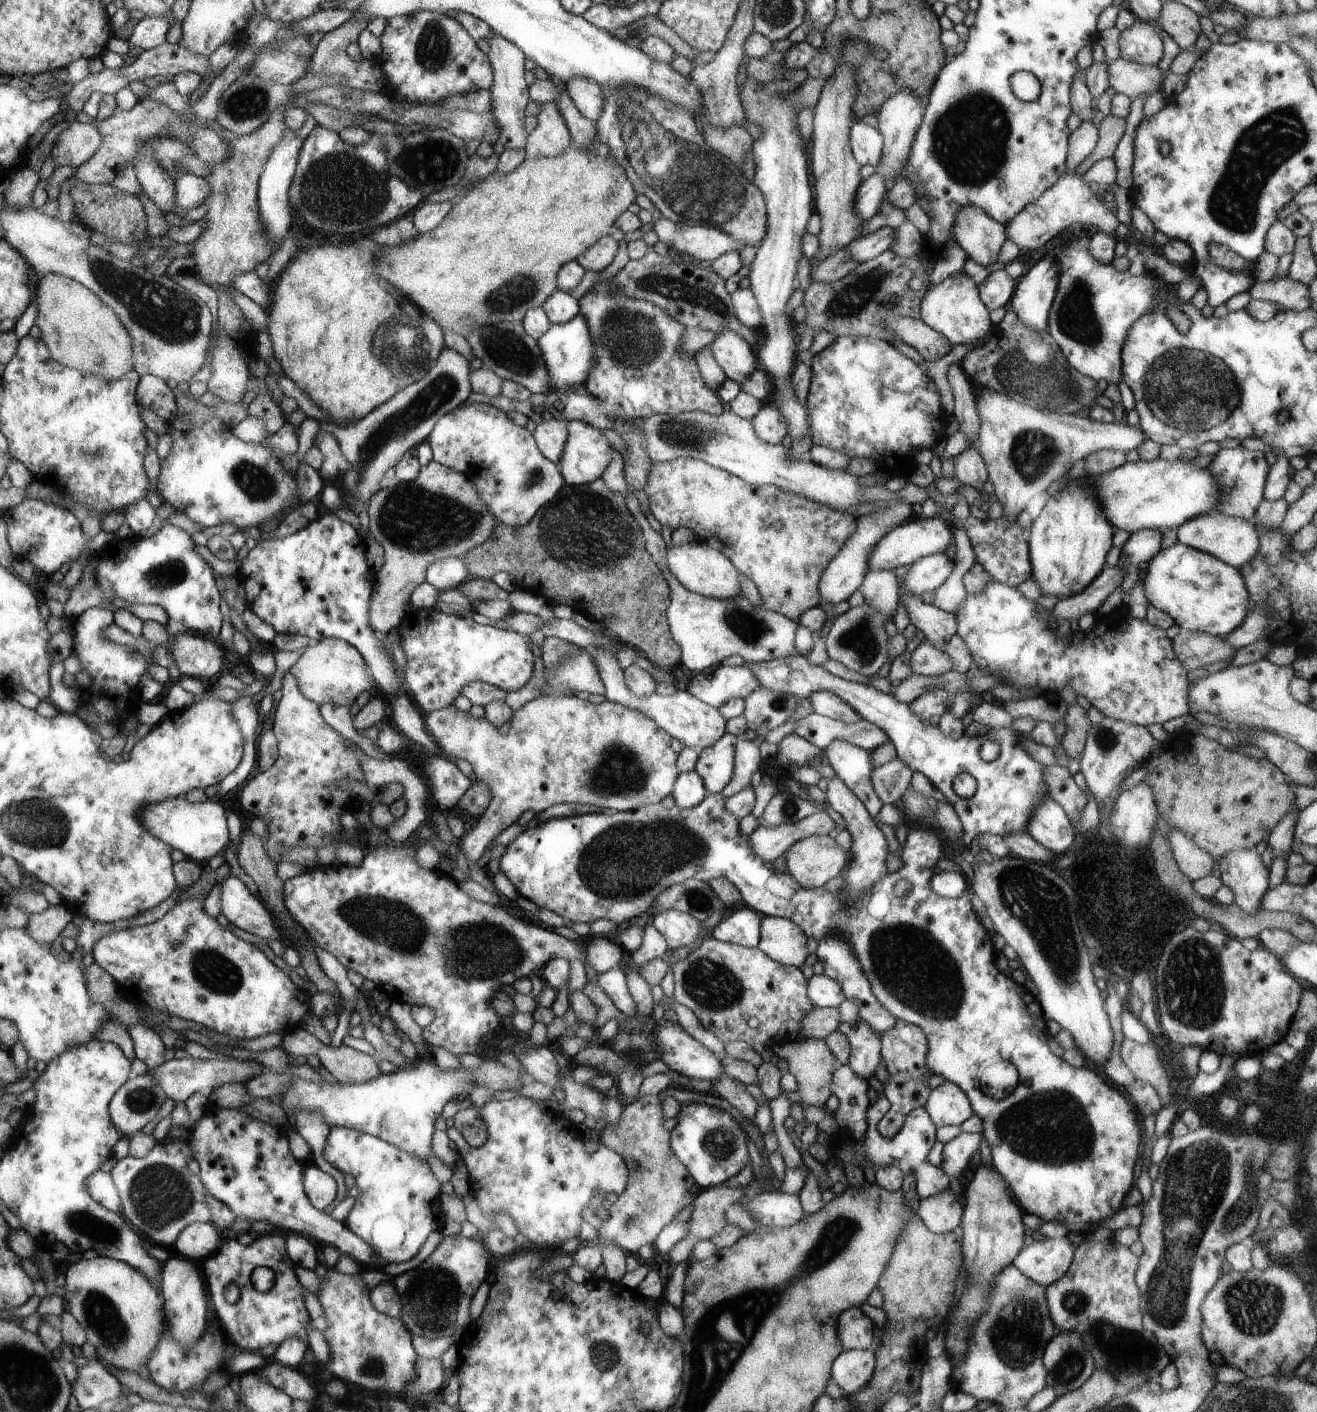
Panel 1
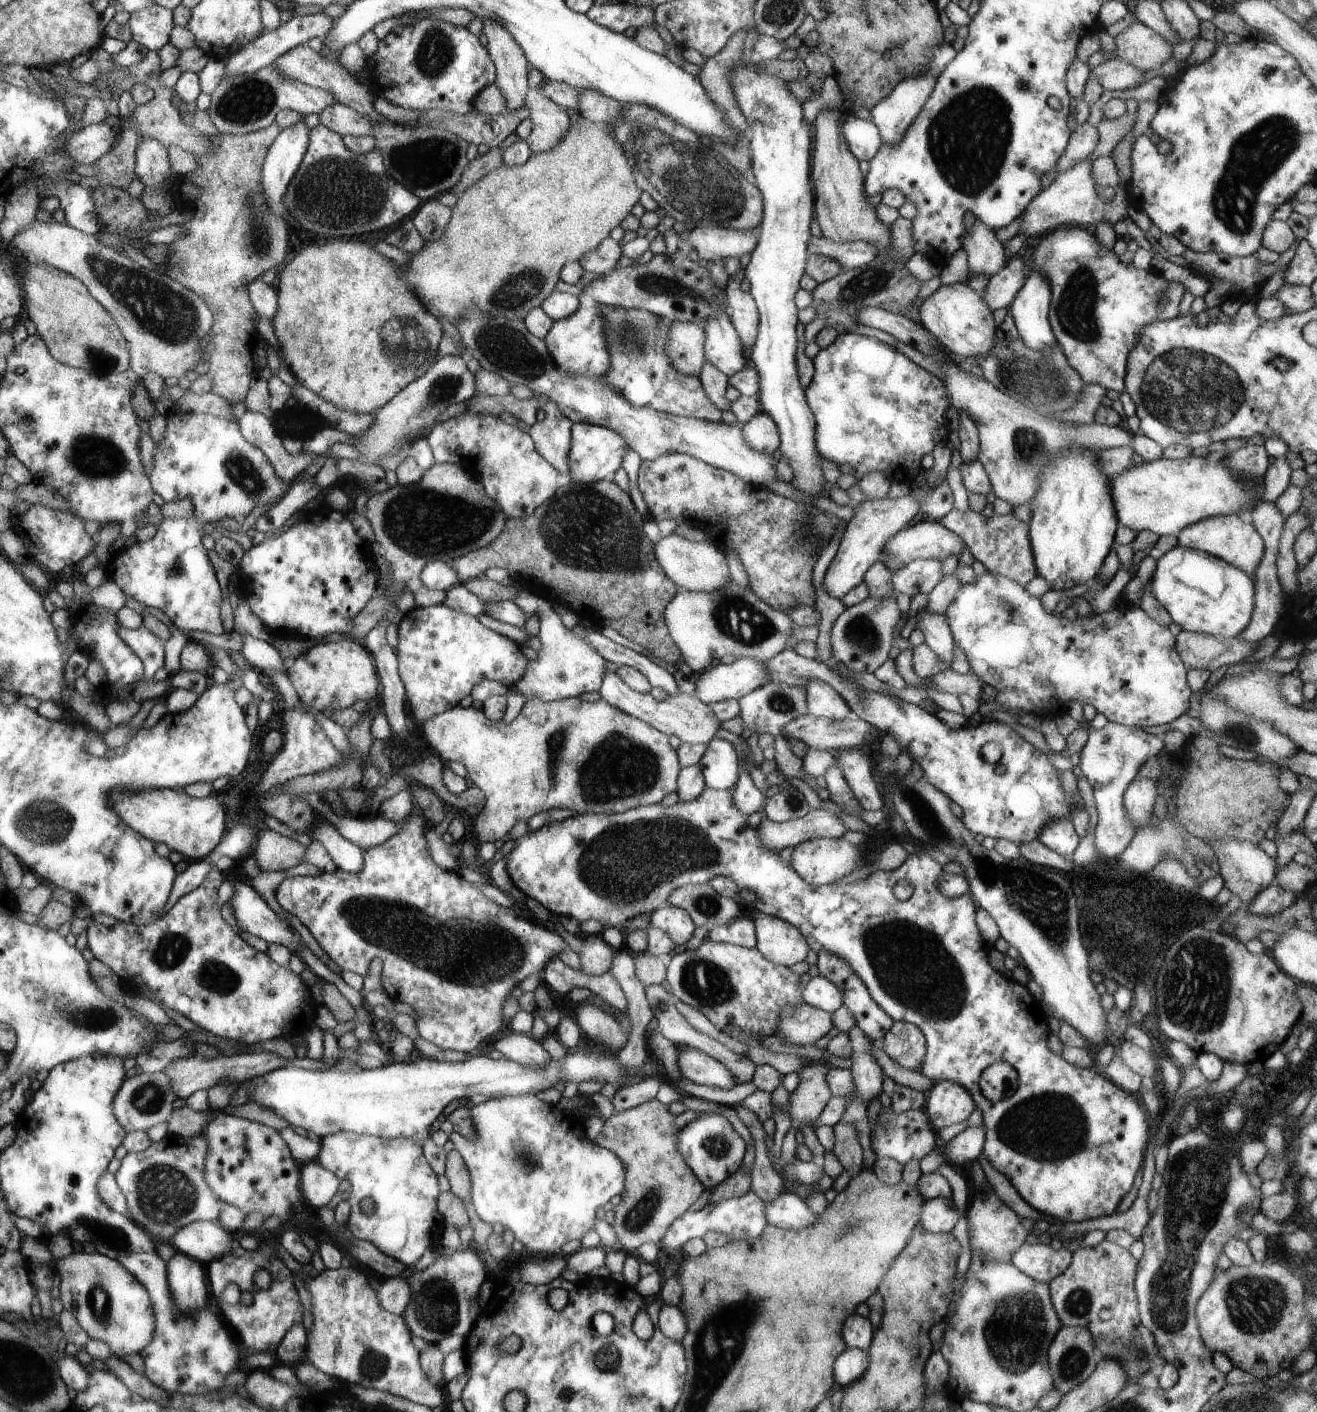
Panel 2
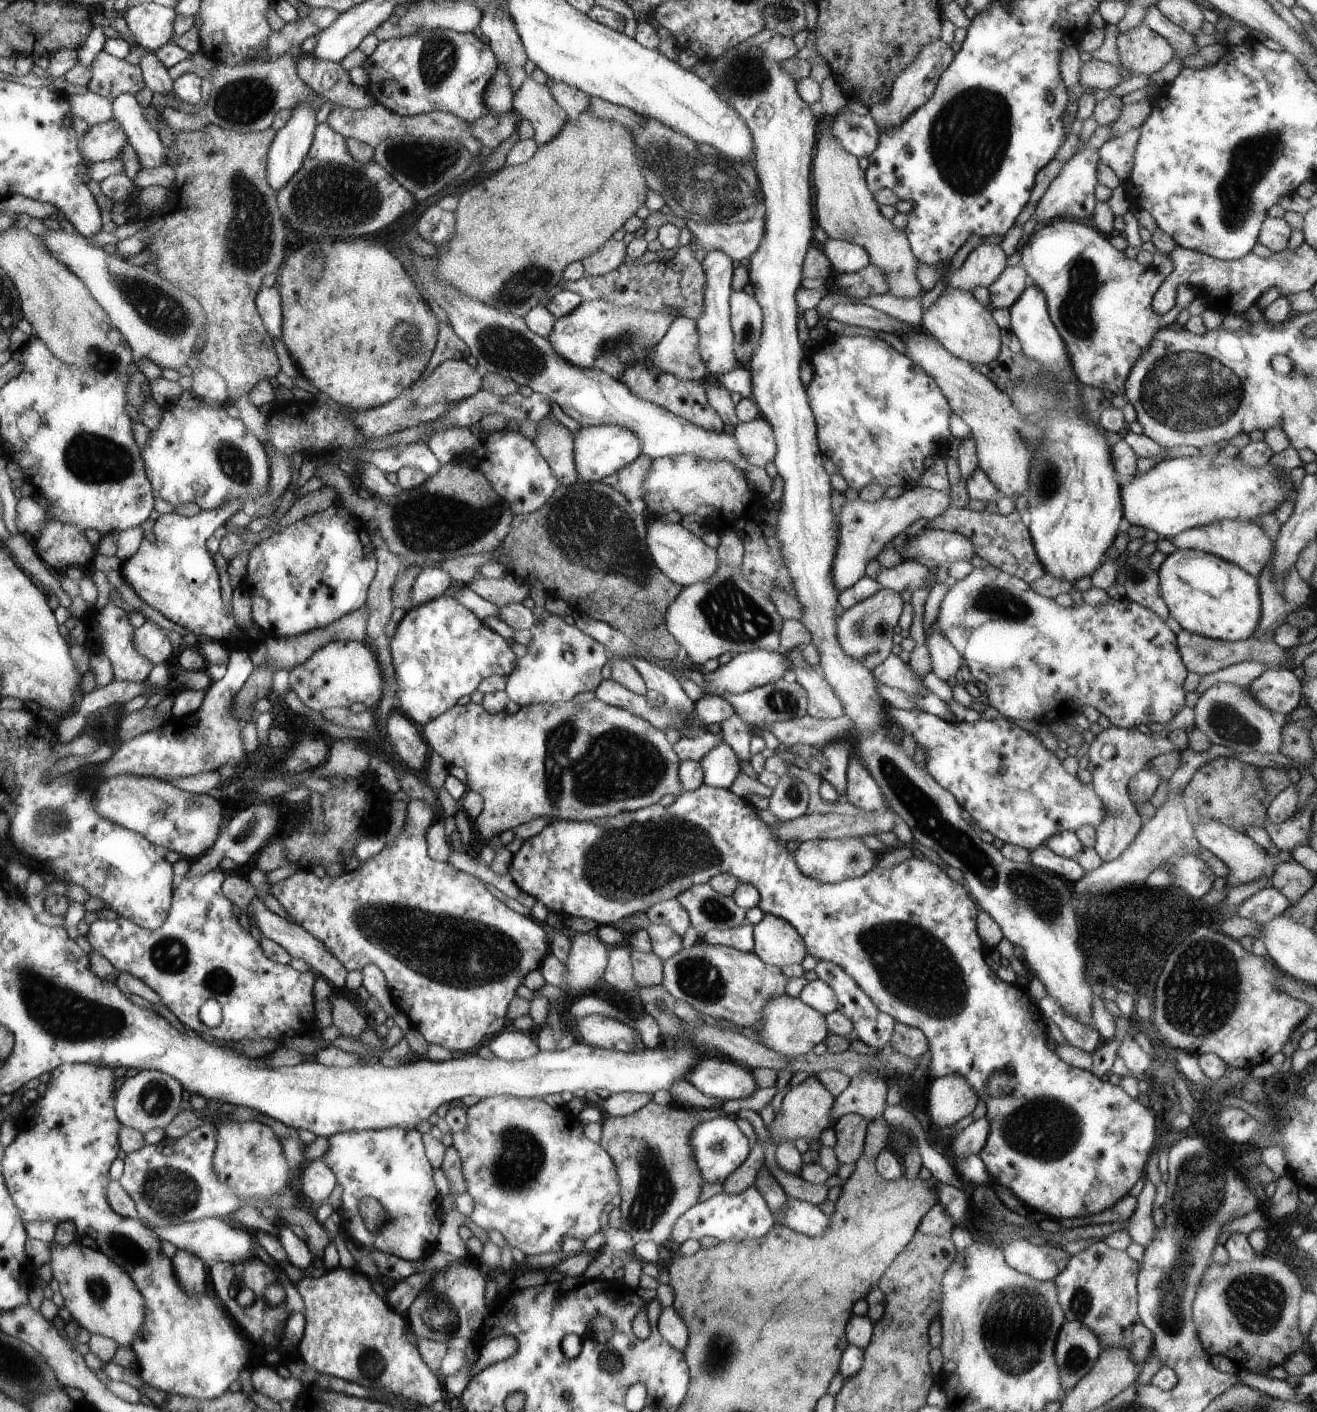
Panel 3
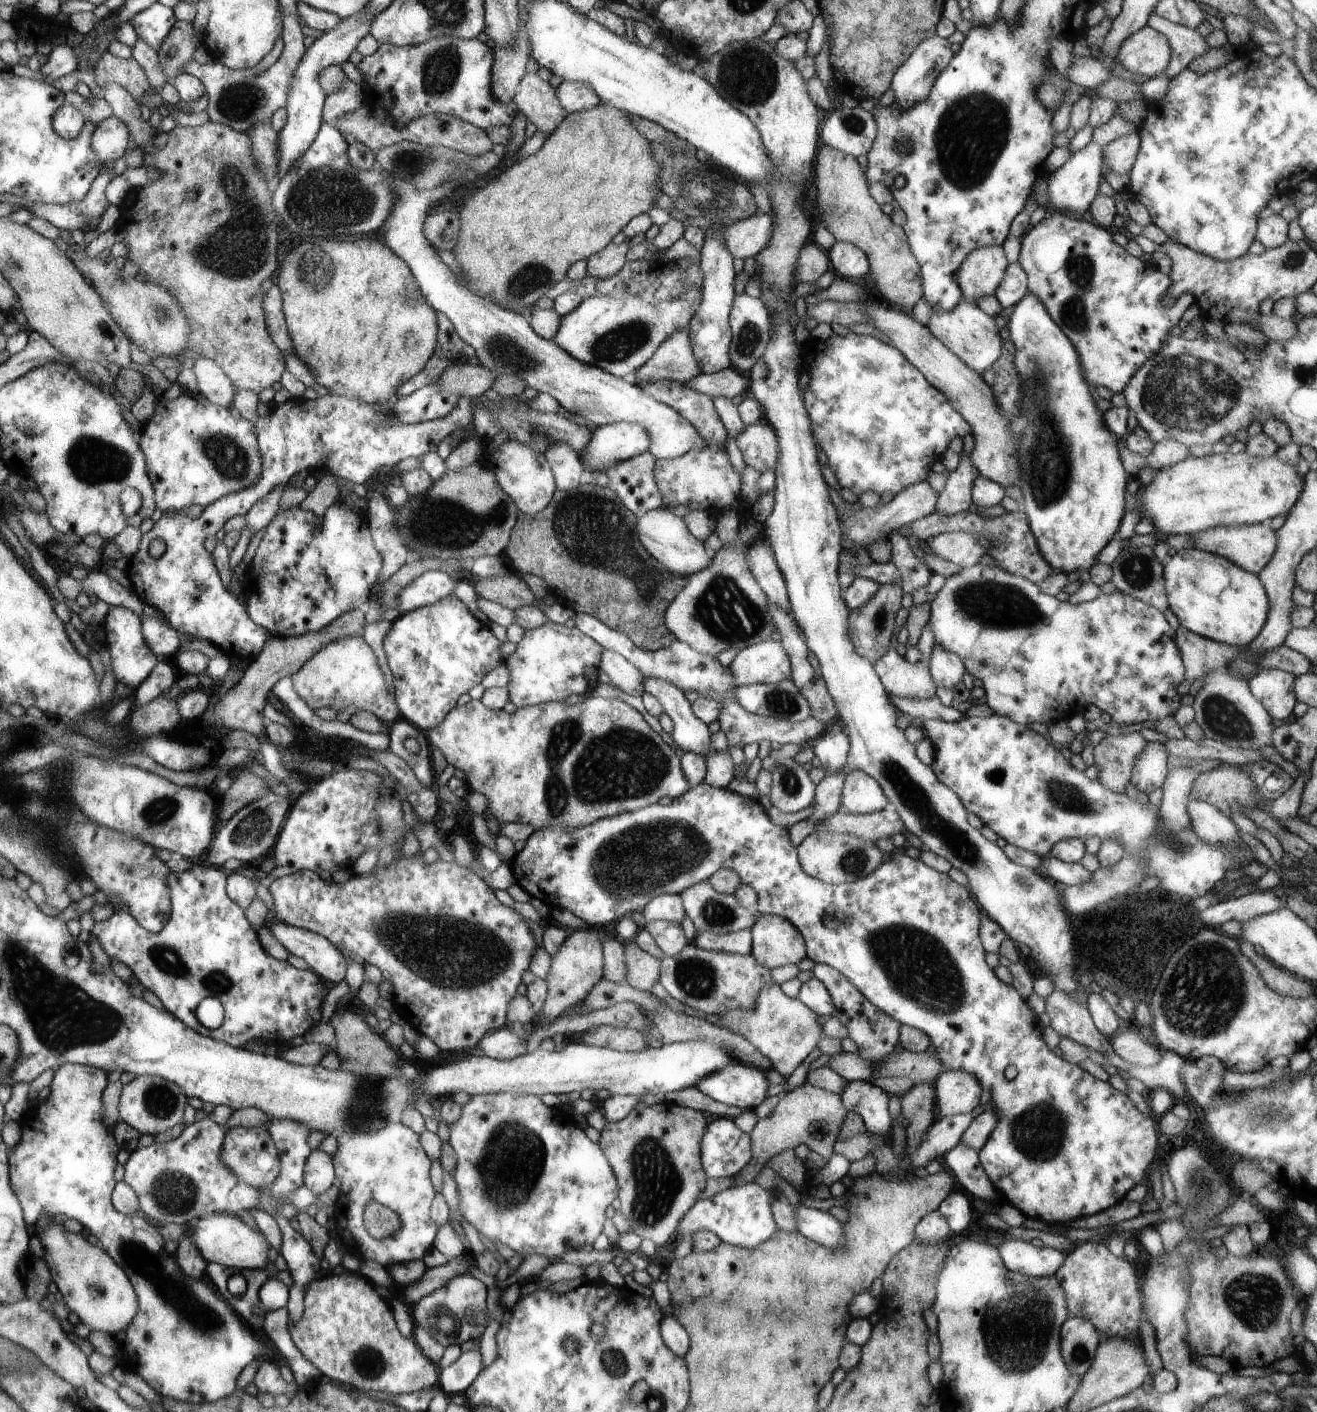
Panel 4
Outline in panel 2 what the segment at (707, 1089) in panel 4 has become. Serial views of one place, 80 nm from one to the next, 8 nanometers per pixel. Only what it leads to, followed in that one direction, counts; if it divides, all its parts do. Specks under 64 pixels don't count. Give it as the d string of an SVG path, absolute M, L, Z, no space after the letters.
M689 1044L675 1045L681 1076L695 1083L718 1086L726 1090L737 1084L737 1078L718 1059Z

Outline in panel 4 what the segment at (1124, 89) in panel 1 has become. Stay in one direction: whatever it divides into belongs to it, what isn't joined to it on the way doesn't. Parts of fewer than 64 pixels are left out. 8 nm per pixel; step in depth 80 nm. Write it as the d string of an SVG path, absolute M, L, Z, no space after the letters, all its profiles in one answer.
M1077 57L1068 73L1068 80L1084 88L1094 90L1104 84L1111 77L1111 70L1102 59L1091 57Z

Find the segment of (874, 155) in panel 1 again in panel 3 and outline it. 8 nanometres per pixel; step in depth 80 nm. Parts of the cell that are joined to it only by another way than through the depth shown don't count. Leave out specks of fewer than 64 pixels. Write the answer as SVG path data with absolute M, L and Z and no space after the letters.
M845 108L833 116L829 125L839 143L856 158L868 158L879 145L881 132L869 114L858 115Z

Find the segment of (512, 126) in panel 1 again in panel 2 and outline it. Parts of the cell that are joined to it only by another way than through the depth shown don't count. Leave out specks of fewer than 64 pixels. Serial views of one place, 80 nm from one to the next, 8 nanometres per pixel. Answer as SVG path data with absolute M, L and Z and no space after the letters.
M483 21L483 33L488 39L486 47L496 68L494 84L506 99L507 112L520 110L525 106L529 89L525 51L500 23Z

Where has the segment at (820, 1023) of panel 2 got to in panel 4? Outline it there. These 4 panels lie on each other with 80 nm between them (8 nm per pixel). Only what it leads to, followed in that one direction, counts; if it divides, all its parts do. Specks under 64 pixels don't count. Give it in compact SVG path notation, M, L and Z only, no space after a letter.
M776 983L759 990L751 1011L732 1009L721 1016L724 1019L724 1025L721 1027L748 1039L762 1055L766 1055L772 1061L773 1068L786 1080L825 1036L818 1021L819 1015L798 997L791 998L785 995Z

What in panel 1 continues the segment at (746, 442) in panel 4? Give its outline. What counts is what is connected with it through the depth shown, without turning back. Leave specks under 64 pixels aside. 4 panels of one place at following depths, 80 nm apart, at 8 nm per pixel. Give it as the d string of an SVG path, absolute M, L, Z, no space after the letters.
M764 402L756 416L753 416L752 422L755 433L769 443L780 443L789 434L785 416L772 403Z

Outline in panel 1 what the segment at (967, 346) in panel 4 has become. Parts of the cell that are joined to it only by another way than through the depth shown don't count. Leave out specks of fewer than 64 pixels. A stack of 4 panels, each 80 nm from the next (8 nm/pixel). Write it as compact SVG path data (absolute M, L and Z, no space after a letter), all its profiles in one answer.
M966 272L949 275L938 284L930 284L922 297L919 311L920 319L940 331L954 345L977 343L985 338L993 324L990 311L980 298L977 284Z

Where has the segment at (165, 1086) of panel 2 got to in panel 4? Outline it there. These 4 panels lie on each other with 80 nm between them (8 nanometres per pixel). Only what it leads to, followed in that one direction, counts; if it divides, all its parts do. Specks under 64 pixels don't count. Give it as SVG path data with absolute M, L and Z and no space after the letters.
M140 1075L123 1085L119 1100L119 1120L135 1128L141 1135L158 1134L180 1124L188 1096L175 1083L159 1076Z

